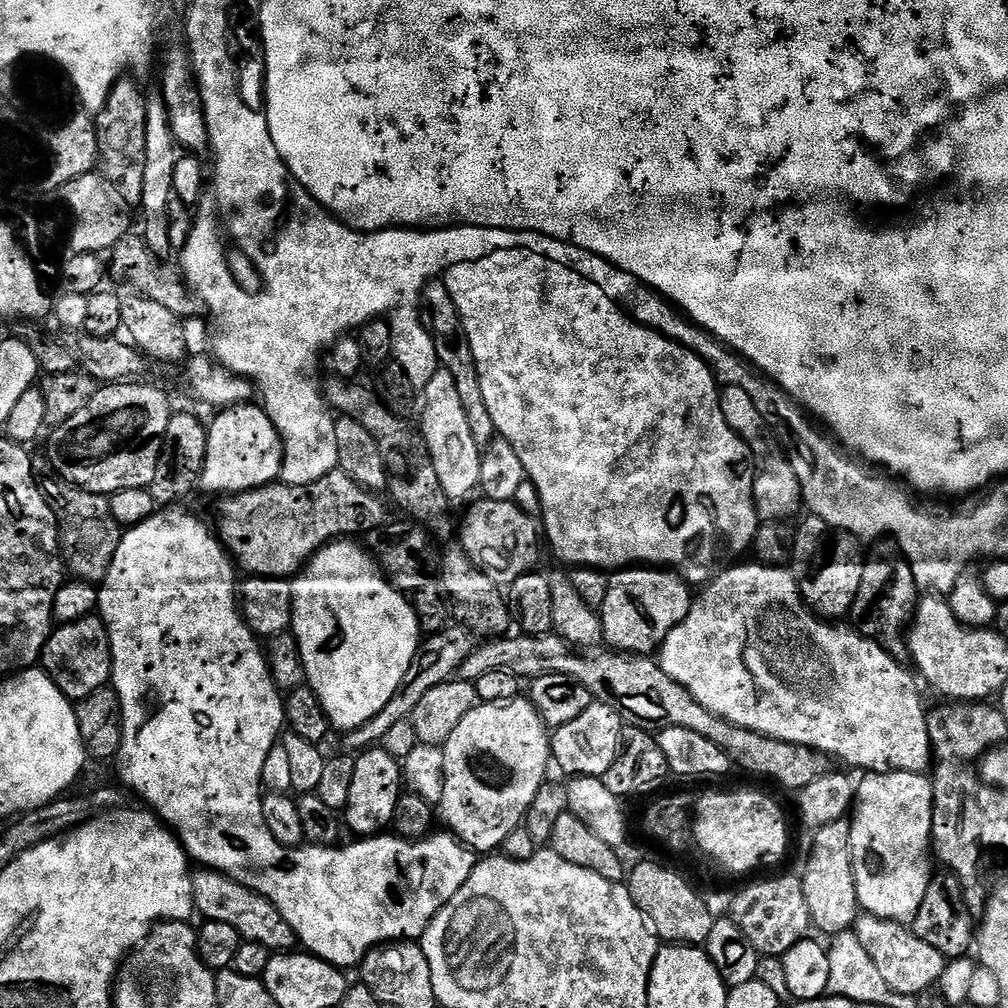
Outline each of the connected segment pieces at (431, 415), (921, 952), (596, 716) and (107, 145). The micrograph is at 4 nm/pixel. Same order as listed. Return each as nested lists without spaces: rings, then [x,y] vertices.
[[[439,370],[430,379],[428,385],[422,391],[422,408],[424,404],[424,424],[422,431],[424,440],[430,450],[430,458],[434,458],[434,470],[438,470],[438,482],[442,482],[442,490],[446,493],[449,501],[467,501],[473,491],[474,493],[480,486],[480,453],[481,448],[474,442],[470,435],[470,425],[466,422],[466,410],[462,410],[462,398],[458,398],[458,386],[454,383],[454,377],[449,372]]]
[[[861,914],[856,917],[854,931],[866,954],[874,958],[874,966],[878,966],[884,981],[893,990],[898,990],[898,994],[917,997],[927,988],[939,985],[945,958],[938,954],[938,950],[934,950],[934,946],[929,946],[928,943],[922,942],[922,938],[914,935],[911,927],[893,920],[883,920],[881,916]]]
[[[594,702],[574,718],[574,722],[566,722],[566,726],[555,729],[551,733],[552,760],[569,777],[595,776],[602,778],[610,766],[614,766],[614,758],[620,753],[620,741],[624,735],[625,721],[610,706]]]
[[[125,74],[114,82],[114,86],[106,98],[106,106],[102,106],[102,110],[95,113],[94,119],[98,134],[98,150],[100,151],[98,171],[111,184],[116,185],[125,205],[136,206],[139,205],[142,198],[142,178],[146,174],[146,106],[148,102],[146,92],[143,92],[130,77],[131,75]]]

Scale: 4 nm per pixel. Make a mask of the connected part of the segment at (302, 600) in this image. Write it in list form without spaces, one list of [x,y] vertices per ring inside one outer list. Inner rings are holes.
[[[341,538],[325,544],[307,564],[303,572],[291,581],[292,627],[302,662],[307,687],[318,694],[322,710],[326,710],[329,725],[341,728],[347,734],[353,728],[370,722],[394,698],[394,690],[402,686],[410,662],[414,662],[416,651],[422,643],[420,619],[413,608],[413,601],[399,592],[387,576],[381,574],[367,547],[356,545],[352,538]]]

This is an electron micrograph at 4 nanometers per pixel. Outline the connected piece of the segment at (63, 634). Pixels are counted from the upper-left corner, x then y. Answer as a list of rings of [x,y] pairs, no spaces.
[[[99,615],[83,616],[80,620],[69,624],[60,624],[46,642],[42,668],[47,672],[48,677],[56,683],[58,690],[62,690],[62,694],[73,702],[94,694],[94,690],[105,687],[112,678],[112,643],[108,628]]]

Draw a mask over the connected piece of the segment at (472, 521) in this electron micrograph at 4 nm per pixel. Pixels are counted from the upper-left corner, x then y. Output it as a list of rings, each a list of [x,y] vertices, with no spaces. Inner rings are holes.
[[[480,498],[477,504],[467,505],[468,513],[464,516],[464,537],[462,543],[468,557],[484,569],[484,573],[498,586],[510,586],[527,572],[535,572],[541,567],[540,559],[546,556],[546,533],[537,517],[526,514],[516,503],[510,500],[490,500]]]

